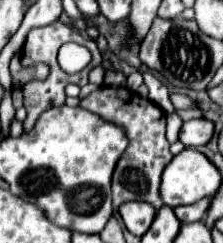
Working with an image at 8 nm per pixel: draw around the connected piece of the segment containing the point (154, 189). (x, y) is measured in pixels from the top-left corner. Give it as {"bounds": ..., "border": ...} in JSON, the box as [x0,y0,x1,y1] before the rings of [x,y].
{"bounds":[81,86,173,208],"border":[[[101,86],[99,90],[81,98],[81,108],[101,116],[105,122],[111,122],[123,128],[129,140],[127,150],[121,154],[113,170],[113,182],[111,182],[113,206],[117,208],[129,200],[141,200],[153,206],[161,206],[159,178],[161,178],[163,166],[167,166],[167,162],[173,158],[173,154],[169,152],[169,142],[165,138],[165,112],[159,106],[155,106],[151,100],[129,90],[127,86],[123,88]]]}

